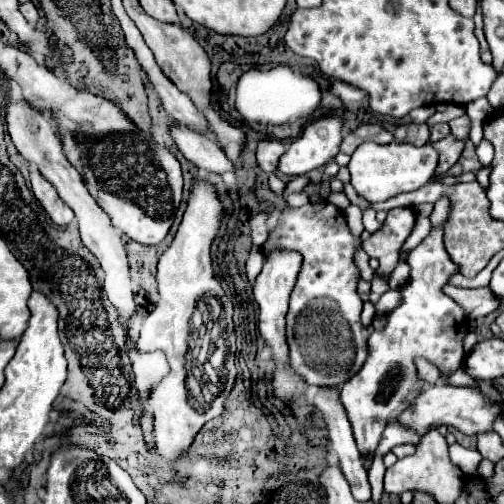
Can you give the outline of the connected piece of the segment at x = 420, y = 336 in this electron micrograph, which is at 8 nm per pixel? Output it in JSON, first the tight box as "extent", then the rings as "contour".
{"extent":[341,227,469,451],"contour":[[[443,227],[431,229],[431,233],[425,237],[425,241],[421,245],[417,245],[407,255],[407,263],[411,267],[411,277],[409,277],[407,285],[401,287],[401,293],[403,293],[401,305],[395,311],[391,311],[383,331],[373,331],[369,335],[369,339],[367,339],[369,355],[367,355],[361,371],[357,371],[341,389],[341,403],[347,409],[359,451],[375,451],[387,419],[399,417],[405,409],[405,399],[411,399],[421,391],[423,383],[417,377],[417,369],[413,363],[415,357],[425,357],[431,363],[435,363],[443,377],[451,375],[461,365],[461,361],[465,357],[463,355],[463,341],[465,341],[465,335],[469,331],[467,317],[465,317],[463,309],[441,291],[443,285],[449,281],[449,277],[457,273],[457,265],[449,259],[447,251],[443,247]]]}

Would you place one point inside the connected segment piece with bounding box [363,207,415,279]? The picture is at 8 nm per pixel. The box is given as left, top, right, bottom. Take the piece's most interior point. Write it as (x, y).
(384, 245)

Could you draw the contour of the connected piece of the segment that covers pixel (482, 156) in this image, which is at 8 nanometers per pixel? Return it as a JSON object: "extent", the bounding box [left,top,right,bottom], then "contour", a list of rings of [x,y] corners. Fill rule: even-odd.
{"extent":[477,141,493,167],"contour":[[[481,141],[481,145],[477,147],[477,155],[479,155],[479,161],[481,161],[482,167],[489,167],[491,165],[491,159],[493,159],[493,147],[489,145],[489,141]]]}

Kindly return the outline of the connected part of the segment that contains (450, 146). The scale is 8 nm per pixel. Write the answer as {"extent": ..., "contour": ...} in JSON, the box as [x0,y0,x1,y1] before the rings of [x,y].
{"extent":[433,135,465,175],"contour":[[[447,135],[445,139],[437,141],[433,147],[439,151],[437,175],[445,175],[445,173],[457,163],[457,159],[461,157],[463,147],[465,147],[465,141],[459,141],[459,139],[455,139],[453,135]]]}

